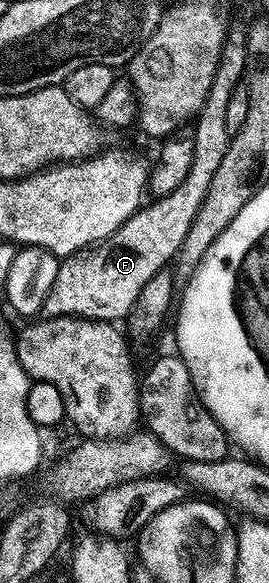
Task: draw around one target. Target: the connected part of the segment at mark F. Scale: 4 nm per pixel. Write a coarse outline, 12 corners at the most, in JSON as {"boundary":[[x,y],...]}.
{"boundary":[[229,33],[173,194],[63,259],[45,319],[123,323],[177,261],[233,140],[247,72]]}

